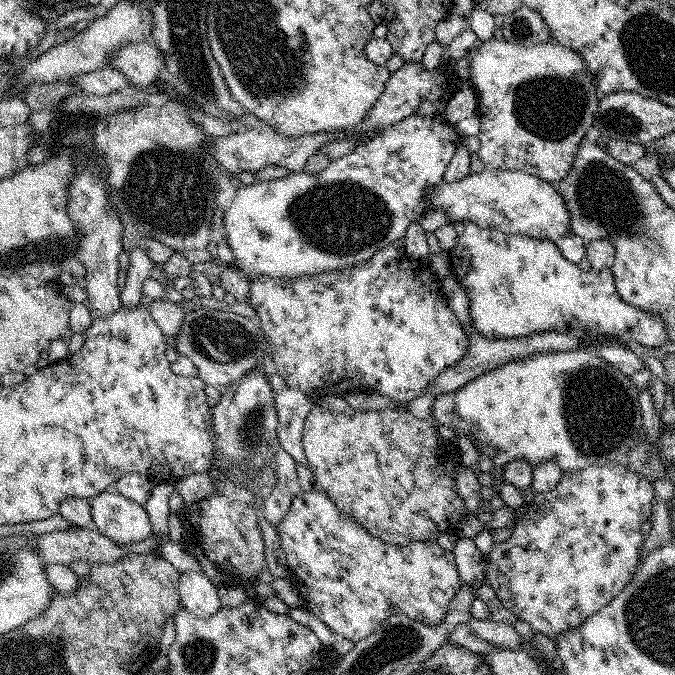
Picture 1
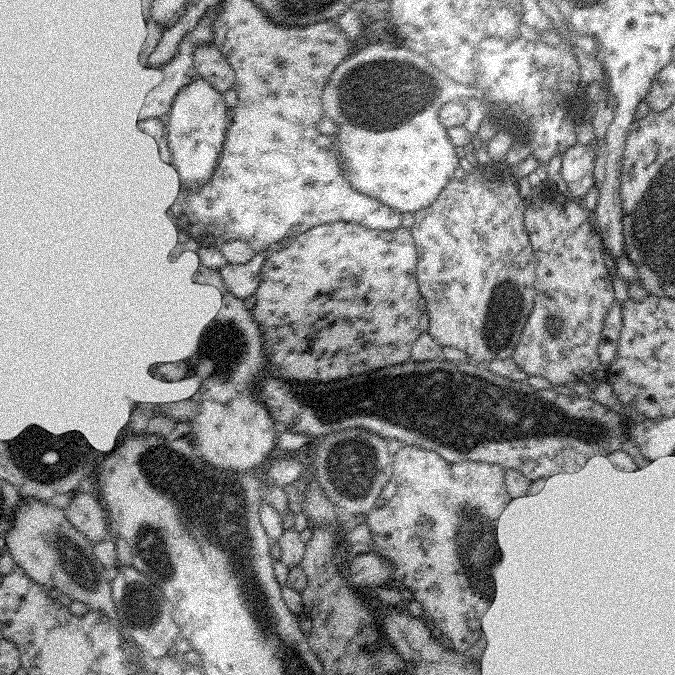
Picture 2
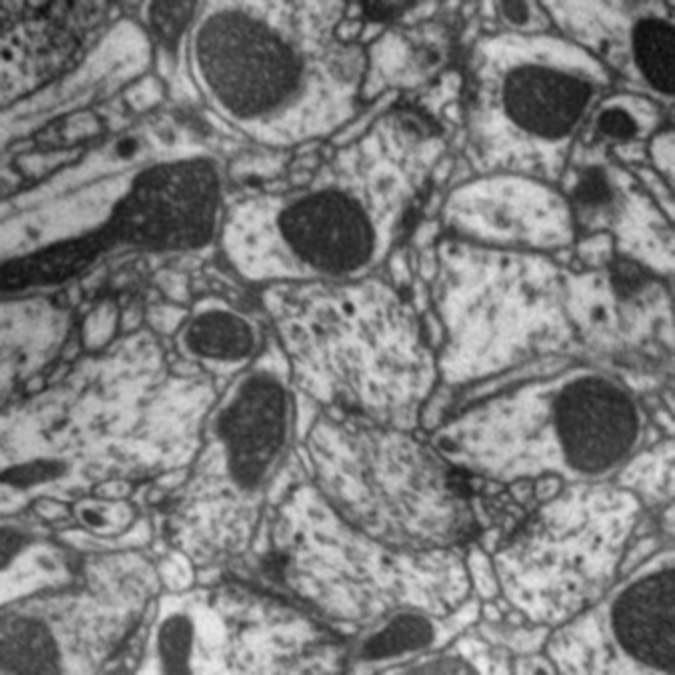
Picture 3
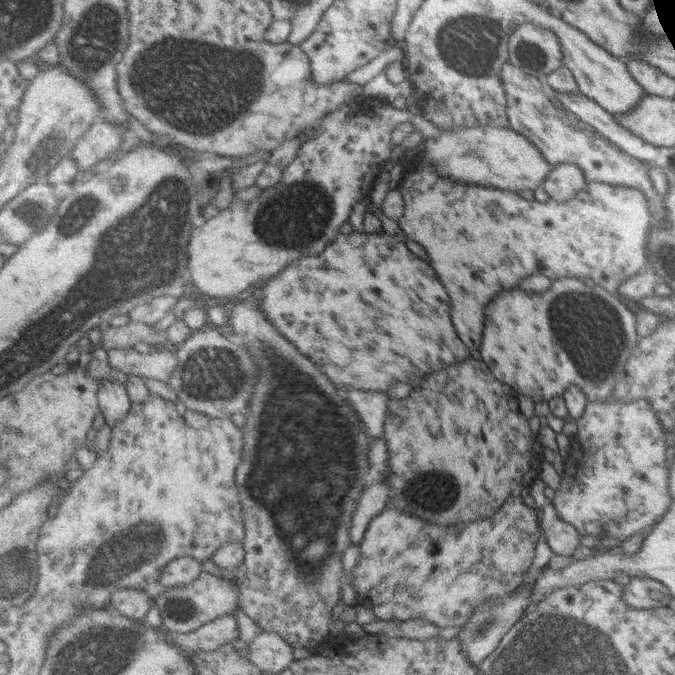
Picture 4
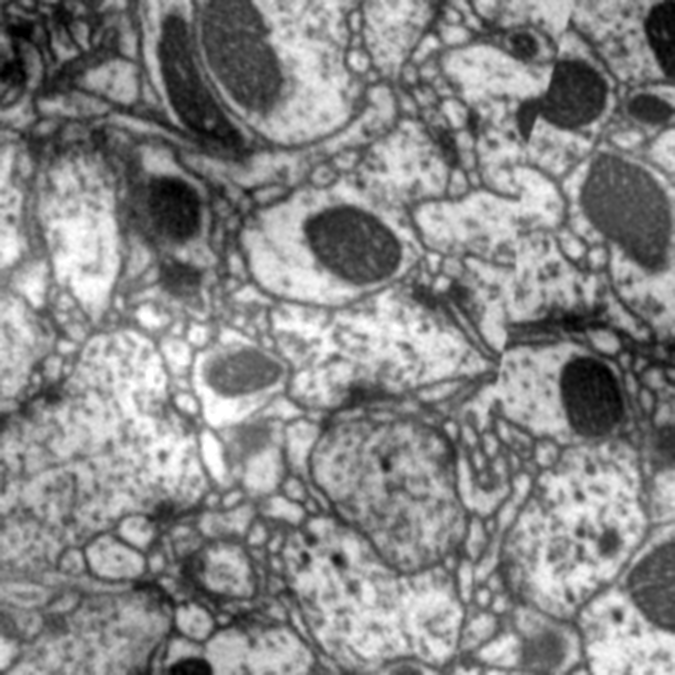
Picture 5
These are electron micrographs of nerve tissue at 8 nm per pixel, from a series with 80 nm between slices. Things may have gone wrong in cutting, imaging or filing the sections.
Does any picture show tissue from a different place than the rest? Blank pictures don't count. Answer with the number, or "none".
none

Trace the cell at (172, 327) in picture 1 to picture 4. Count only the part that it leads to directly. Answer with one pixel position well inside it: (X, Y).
(160, 364)

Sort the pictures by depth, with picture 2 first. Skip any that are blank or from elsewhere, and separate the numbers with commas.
2, 4, 3, 1, 5

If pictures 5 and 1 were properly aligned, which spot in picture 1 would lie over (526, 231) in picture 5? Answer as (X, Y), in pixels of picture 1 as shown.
(519, 233)

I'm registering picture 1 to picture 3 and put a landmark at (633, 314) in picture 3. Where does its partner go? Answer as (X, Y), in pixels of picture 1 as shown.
(637, 311)

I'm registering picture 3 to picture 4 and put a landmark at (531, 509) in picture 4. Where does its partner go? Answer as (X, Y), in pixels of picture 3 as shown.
(466, 561)

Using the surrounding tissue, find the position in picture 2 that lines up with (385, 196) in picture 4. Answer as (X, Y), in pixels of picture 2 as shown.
(228, 257)

